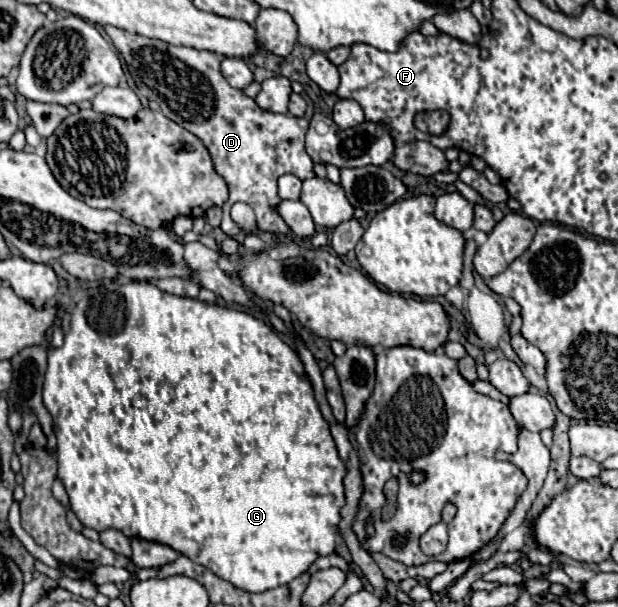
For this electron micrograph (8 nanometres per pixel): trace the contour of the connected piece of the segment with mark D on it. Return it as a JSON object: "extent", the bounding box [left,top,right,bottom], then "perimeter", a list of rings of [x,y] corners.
{"extent":[105,26,315,236],"perimeter":[[[105,26],[105,32],[125,58],[133,82],[139,88],[137,94],[157,102],[167,118],[195,134],[207,146],[217,174],[223,176],[229,186],[229,198],[221,206],[221,230],[227,236],[237,236],[241,232],[229,218],[229,208],[235,202],[245,202],[255,210],[263,232],[287,234],[289,226],[277,212],[281,202],[277,196],[277,178],[281,174],[295,174],[305,180],[315,174],[313,160],[307,156],[303,144],[309,120],[259,108],[253,98],[243,94],[243,90],[227,84],[219,72],[219,58],[213,52],[173,46],[139,34],[127,34],[115,26]]]}

